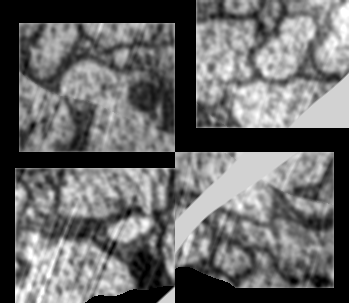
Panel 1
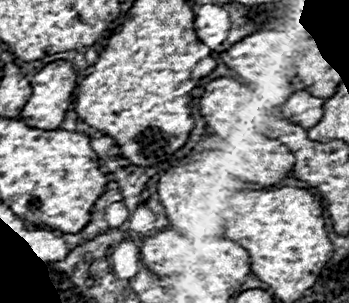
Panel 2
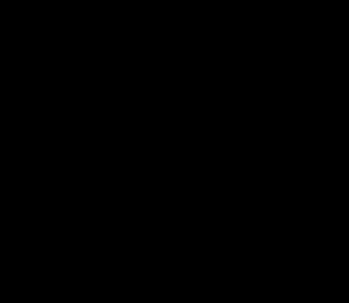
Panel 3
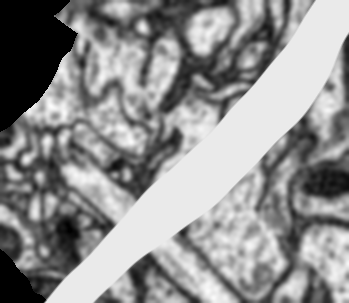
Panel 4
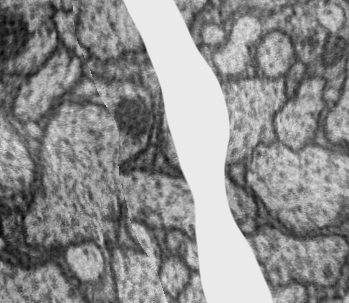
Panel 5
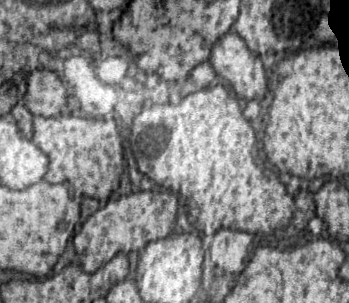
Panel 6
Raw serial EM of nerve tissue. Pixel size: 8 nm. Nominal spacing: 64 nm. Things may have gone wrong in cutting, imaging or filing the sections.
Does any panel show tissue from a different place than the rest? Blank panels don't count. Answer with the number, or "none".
4

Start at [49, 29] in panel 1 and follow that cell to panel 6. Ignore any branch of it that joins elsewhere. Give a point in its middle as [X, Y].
[230, 60]

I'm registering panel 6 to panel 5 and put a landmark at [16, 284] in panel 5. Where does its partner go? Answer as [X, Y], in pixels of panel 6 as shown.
[302, 268]

